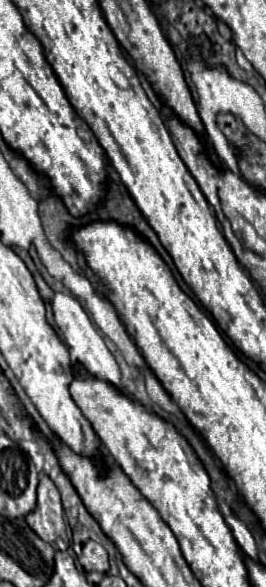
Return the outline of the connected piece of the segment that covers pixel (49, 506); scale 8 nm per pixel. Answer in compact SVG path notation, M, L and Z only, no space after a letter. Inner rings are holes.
M41 475L39 479L37 507L31 513L27 513L25 521L53 549L65 551L69 547L61 497L55 483L47 475Z

